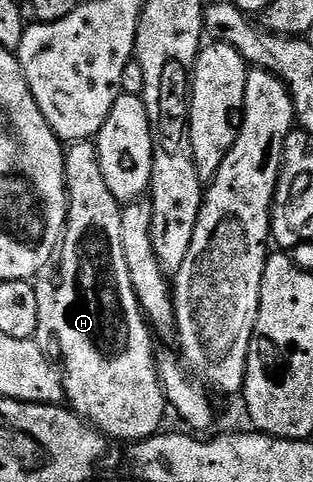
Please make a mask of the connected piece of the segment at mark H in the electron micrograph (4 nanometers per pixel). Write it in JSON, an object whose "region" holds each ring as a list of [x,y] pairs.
{"region":[[[94,142],[72,143],[66,148],[63,164],[67,178],[67,223],[57,252],[59,280],[34,284],[37,293],[37,329],[33,342],[52,361],[59,359],[63,394],[70,410],[91,424],[108,440],[138,441],[160,434],[163,414],[169,411],[167,398],[159,379],[157,356],[151,348],[152,330],[135,295],[121,241],[123,207],[109,193],[101,177],[99,149]]]}

